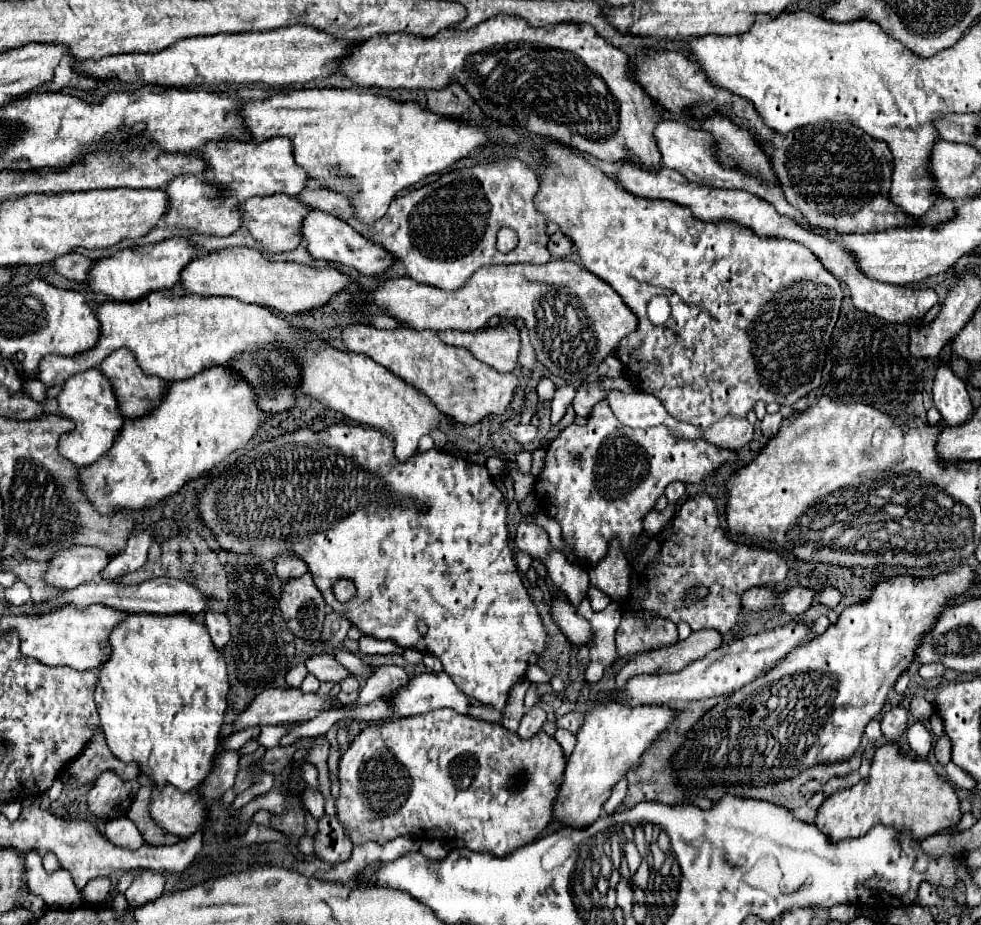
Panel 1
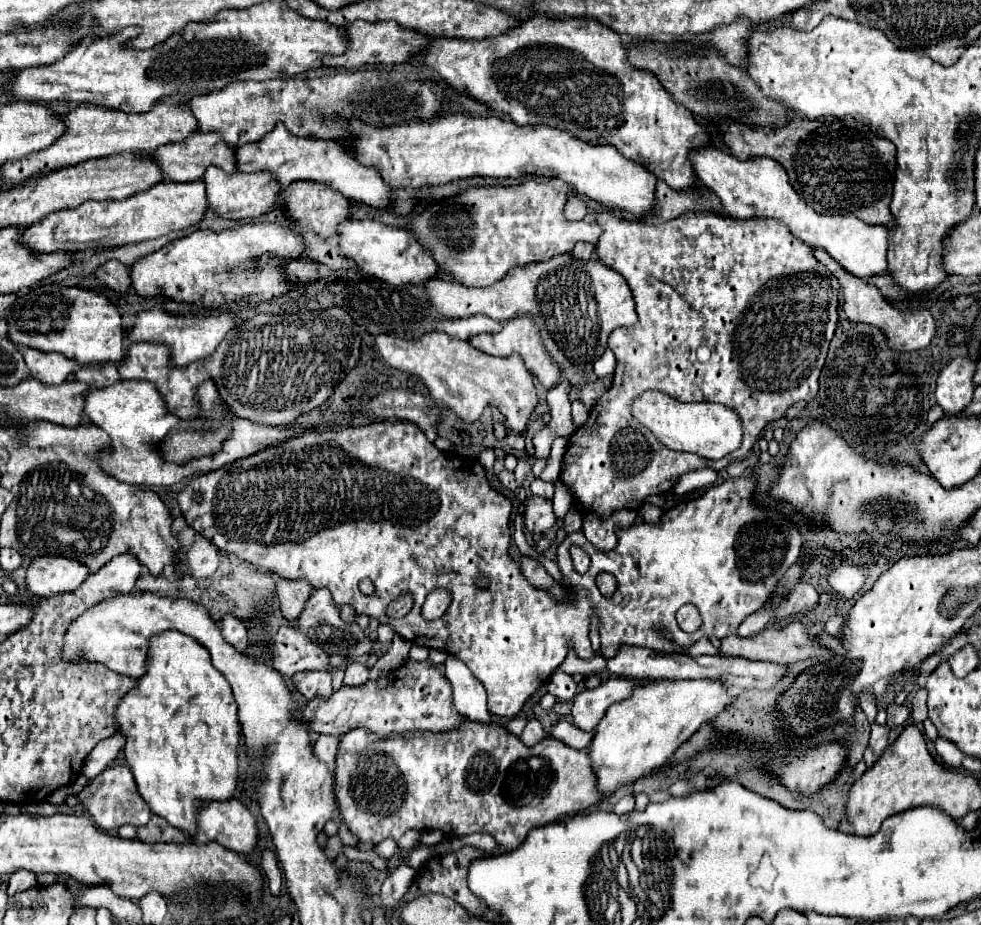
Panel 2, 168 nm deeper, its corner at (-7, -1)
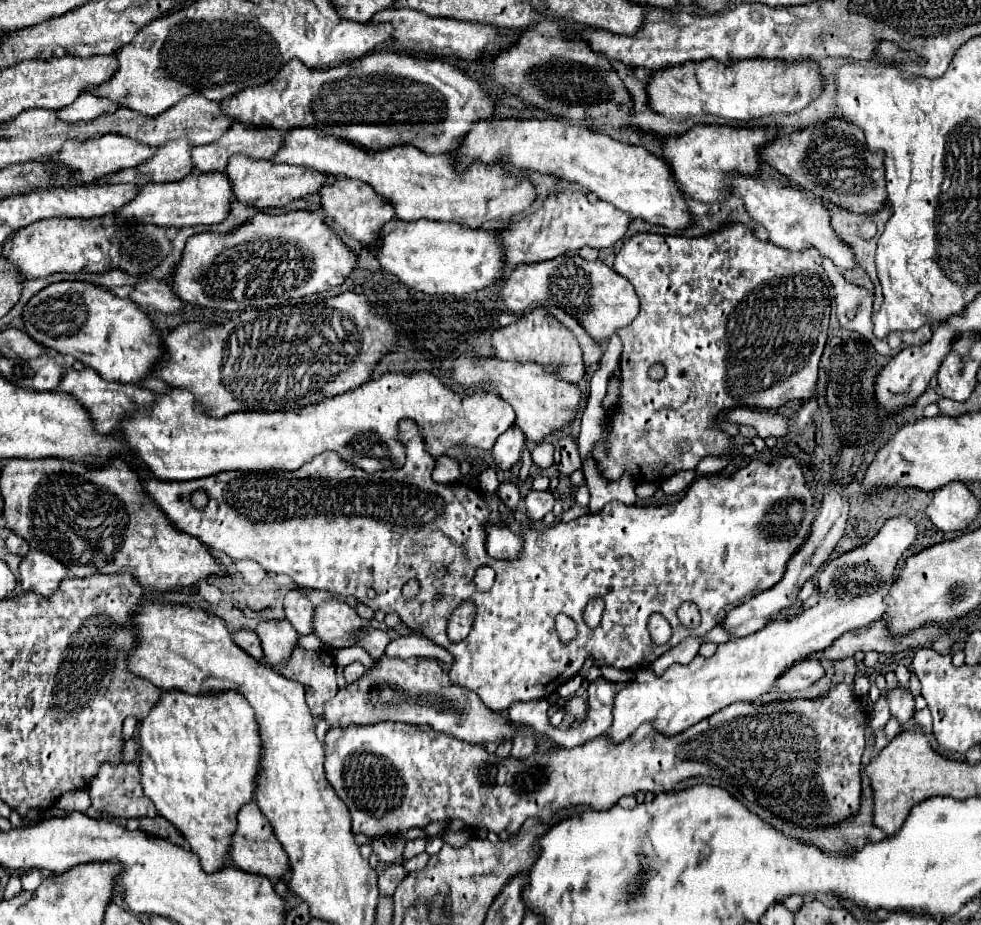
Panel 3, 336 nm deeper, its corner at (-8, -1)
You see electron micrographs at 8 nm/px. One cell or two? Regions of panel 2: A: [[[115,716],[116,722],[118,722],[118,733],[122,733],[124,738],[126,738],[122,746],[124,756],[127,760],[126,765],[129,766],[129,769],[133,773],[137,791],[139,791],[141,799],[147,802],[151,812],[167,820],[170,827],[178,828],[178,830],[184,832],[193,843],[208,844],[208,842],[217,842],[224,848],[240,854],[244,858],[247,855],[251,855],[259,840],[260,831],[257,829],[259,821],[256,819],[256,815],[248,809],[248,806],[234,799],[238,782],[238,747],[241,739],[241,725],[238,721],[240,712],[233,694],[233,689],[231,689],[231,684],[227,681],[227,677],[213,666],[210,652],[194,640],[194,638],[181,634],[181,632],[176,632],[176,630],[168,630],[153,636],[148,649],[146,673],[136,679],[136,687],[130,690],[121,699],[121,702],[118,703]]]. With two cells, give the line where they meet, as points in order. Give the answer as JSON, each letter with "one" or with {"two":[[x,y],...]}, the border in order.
{"A":{"two":[[233,799],[205,801],[197,811],[197,828],[191,840]]}}

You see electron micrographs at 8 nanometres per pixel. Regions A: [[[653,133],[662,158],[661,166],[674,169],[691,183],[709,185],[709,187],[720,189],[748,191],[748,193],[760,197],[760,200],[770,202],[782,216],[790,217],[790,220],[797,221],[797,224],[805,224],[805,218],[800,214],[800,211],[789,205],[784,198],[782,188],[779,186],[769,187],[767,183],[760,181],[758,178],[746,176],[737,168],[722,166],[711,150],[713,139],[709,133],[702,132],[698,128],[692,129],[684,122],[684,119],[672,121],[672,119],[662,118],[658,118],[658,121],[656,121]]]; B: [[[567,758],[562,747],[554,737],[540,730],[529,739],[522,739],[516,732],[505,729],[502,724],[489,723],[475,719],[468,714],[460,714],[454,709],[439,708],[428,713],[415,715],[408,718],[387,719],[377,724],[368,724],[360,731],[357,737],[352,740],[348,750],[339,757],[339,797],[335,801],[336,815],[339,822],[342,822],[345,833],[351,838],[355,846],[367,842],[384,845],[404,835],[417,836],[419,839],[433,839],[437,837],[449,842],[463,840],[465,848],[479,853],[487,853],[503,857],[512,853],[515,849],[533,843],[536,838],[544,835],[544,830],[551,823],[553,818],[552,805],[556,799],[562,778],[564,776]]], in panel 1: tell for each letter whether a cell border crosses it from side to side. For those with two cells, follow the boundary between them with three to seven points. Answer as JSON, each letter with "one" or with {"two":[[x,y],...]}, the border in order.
{"A":"one","B":"one"}

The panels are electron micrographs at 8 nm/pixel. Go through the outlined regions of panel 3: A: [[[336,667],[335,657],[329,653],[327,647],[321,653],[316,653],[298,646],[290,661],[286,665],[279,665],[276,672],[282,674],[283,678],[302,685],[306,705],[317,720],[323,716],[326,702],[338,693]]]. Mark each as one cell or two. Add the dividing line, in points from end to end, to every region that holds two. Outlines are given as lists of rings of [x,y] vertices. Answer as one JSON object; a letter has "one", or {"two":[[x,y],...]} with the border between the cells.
{"A":"one"}

